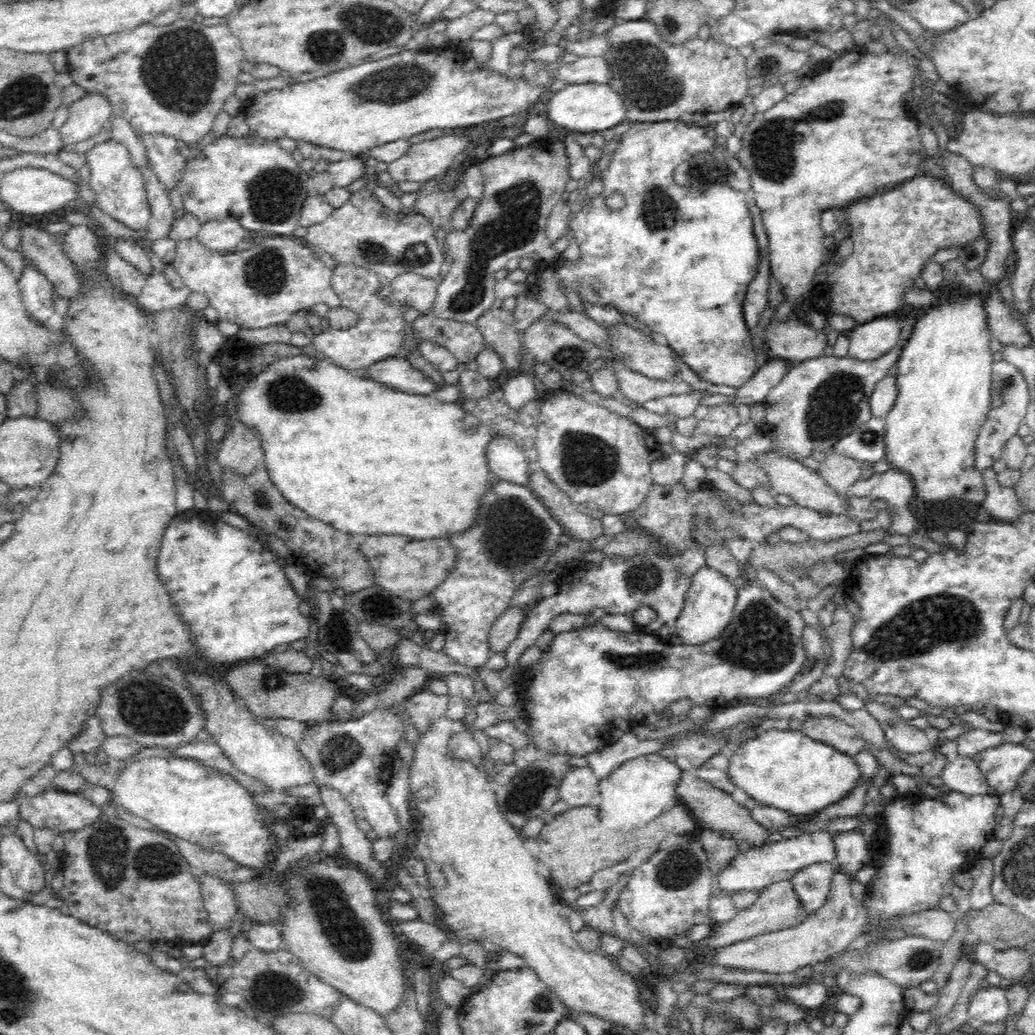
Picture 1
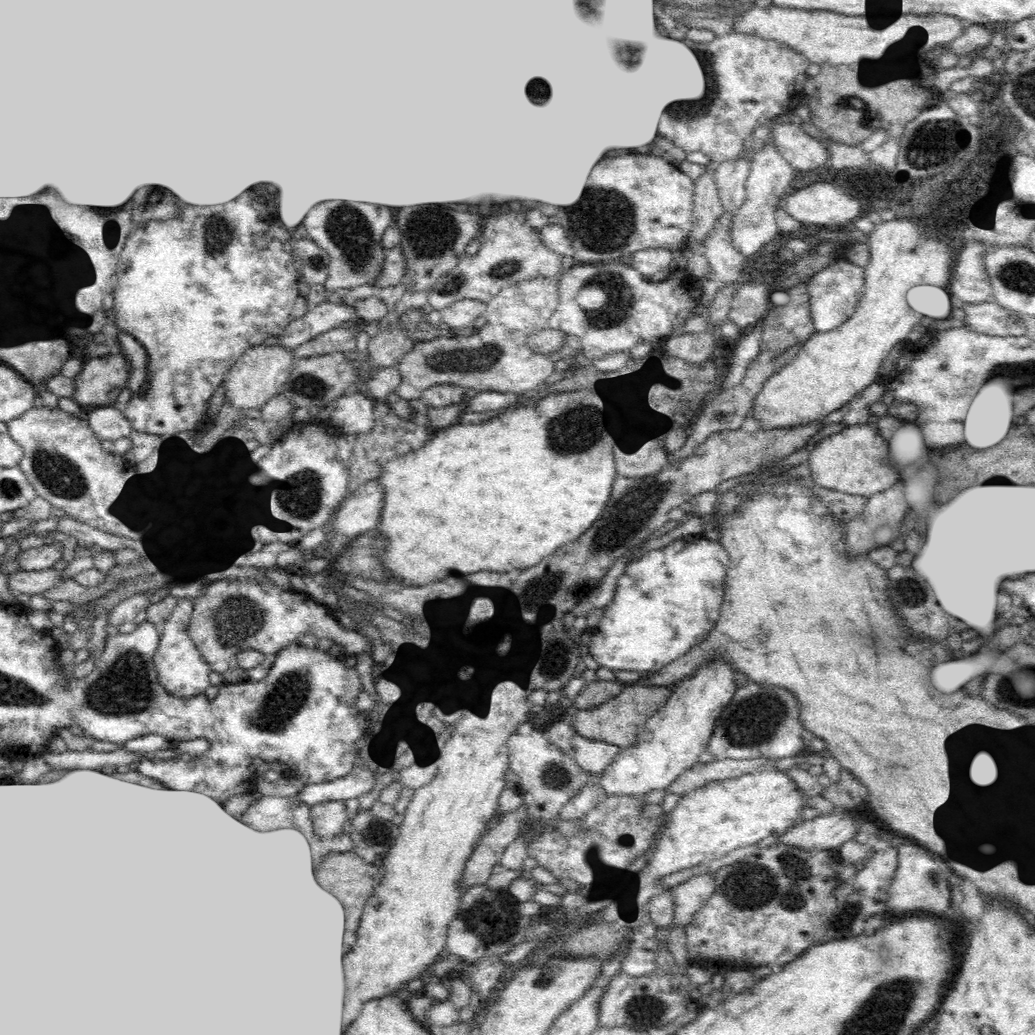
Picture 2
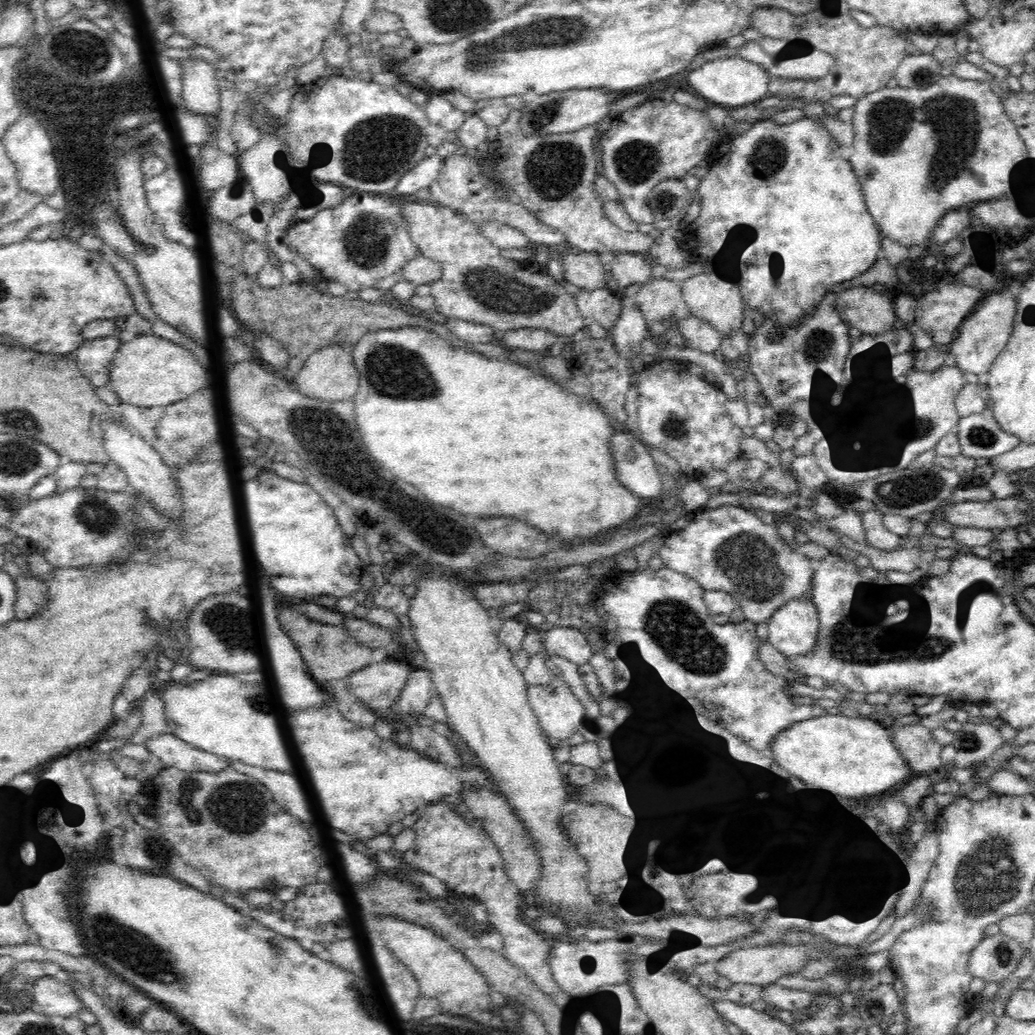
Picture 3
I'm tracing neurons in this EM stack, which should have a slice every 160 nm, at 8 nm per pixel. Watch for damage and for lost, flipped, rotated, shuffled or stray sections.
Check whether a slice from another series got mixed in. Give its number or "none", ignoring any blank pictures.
none

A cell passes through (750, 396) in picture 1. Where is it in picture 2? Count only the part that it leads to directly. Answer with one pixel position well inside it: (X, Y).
(109, 424)

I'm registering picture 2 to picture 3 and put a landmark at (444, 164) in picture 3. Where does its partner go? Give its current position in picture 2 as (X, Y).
(536, 232)

